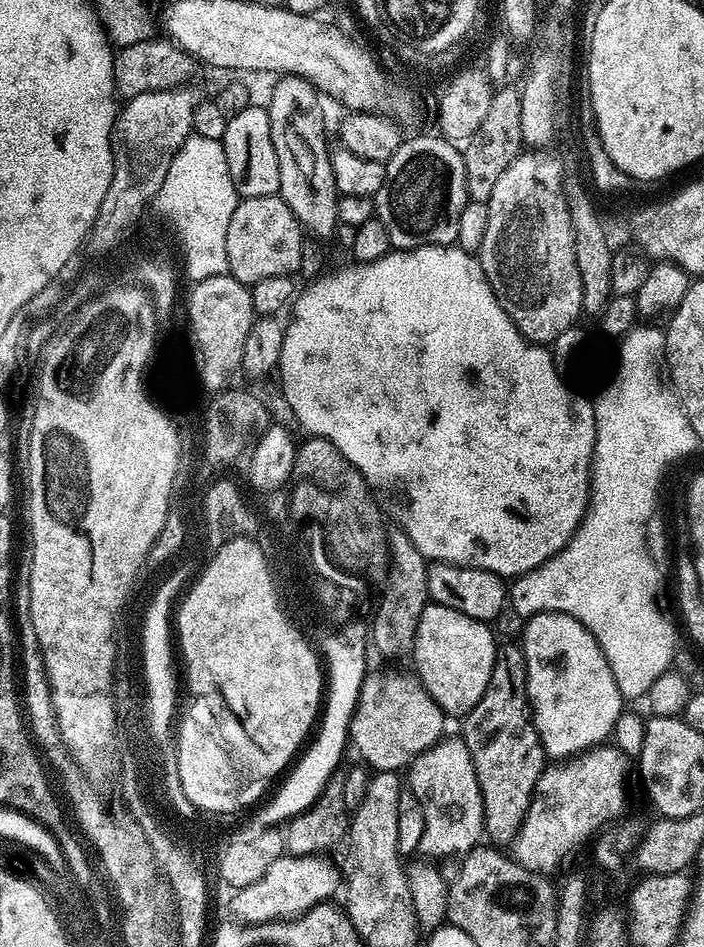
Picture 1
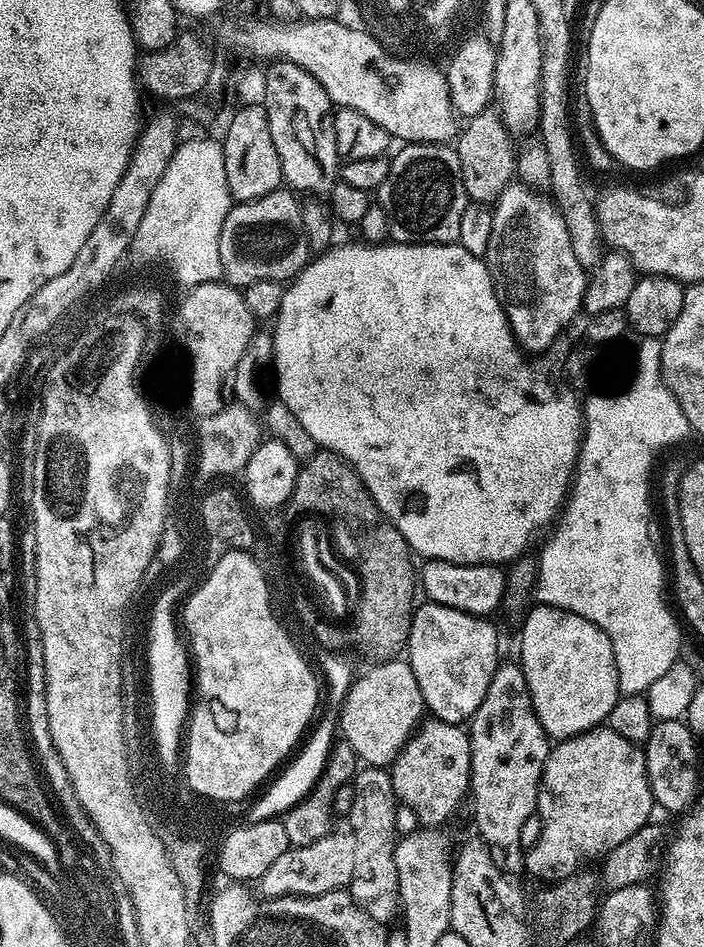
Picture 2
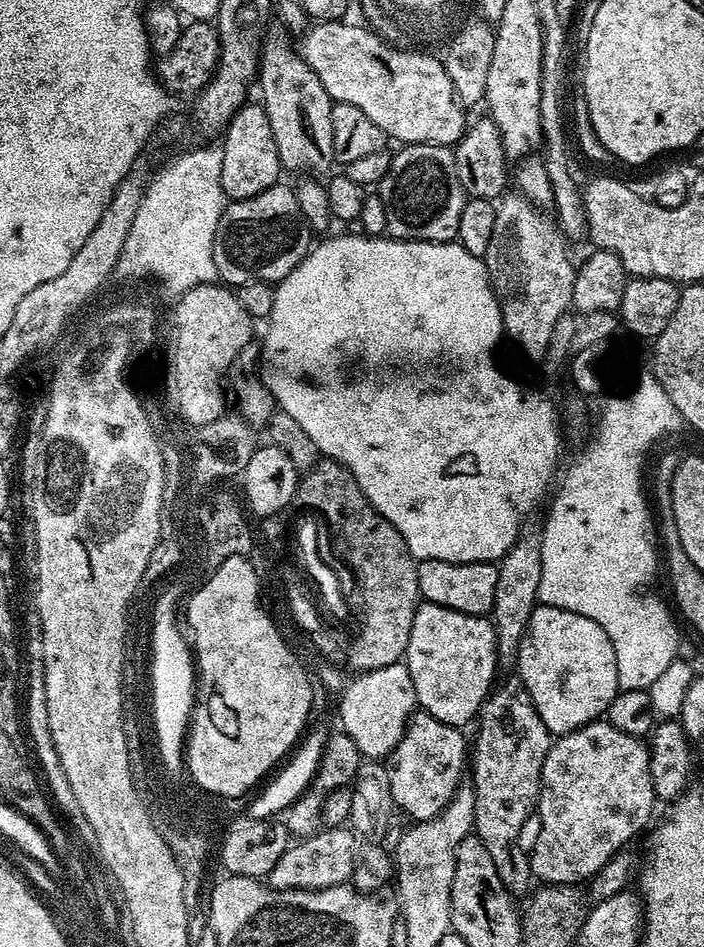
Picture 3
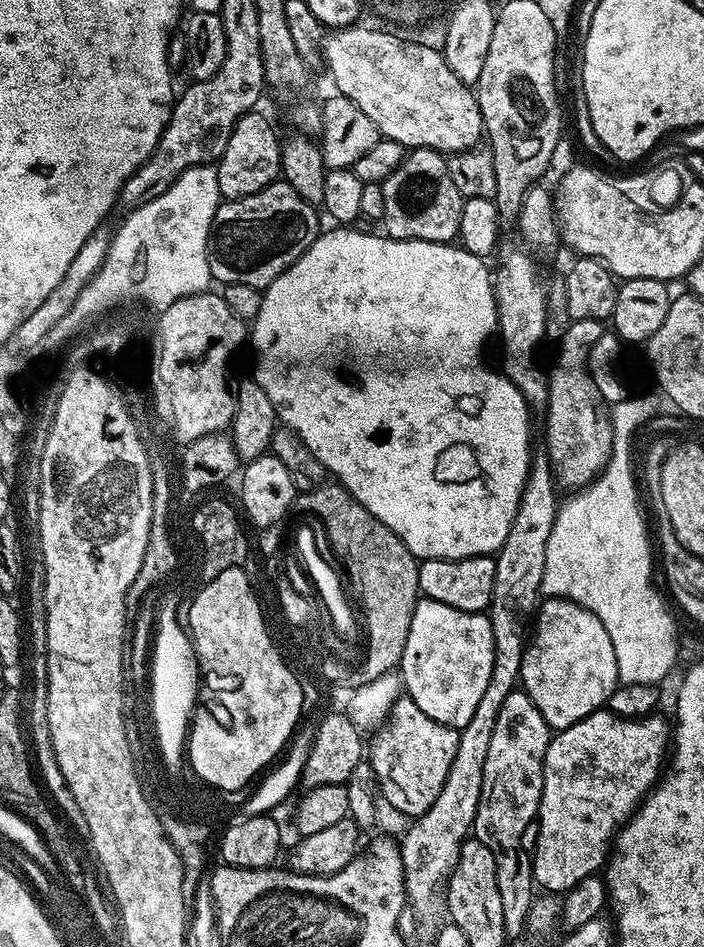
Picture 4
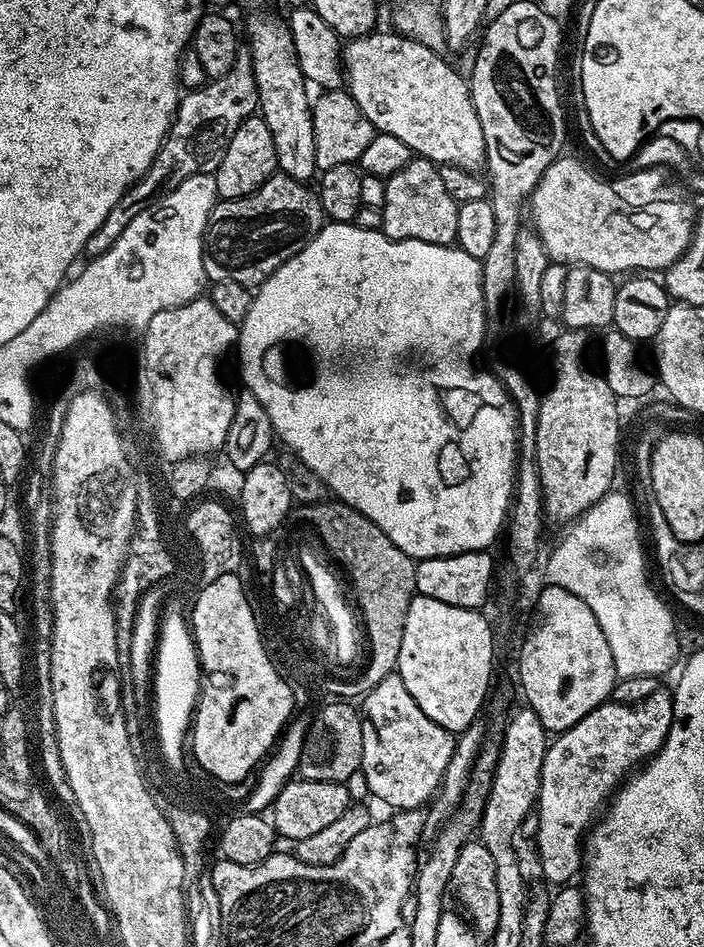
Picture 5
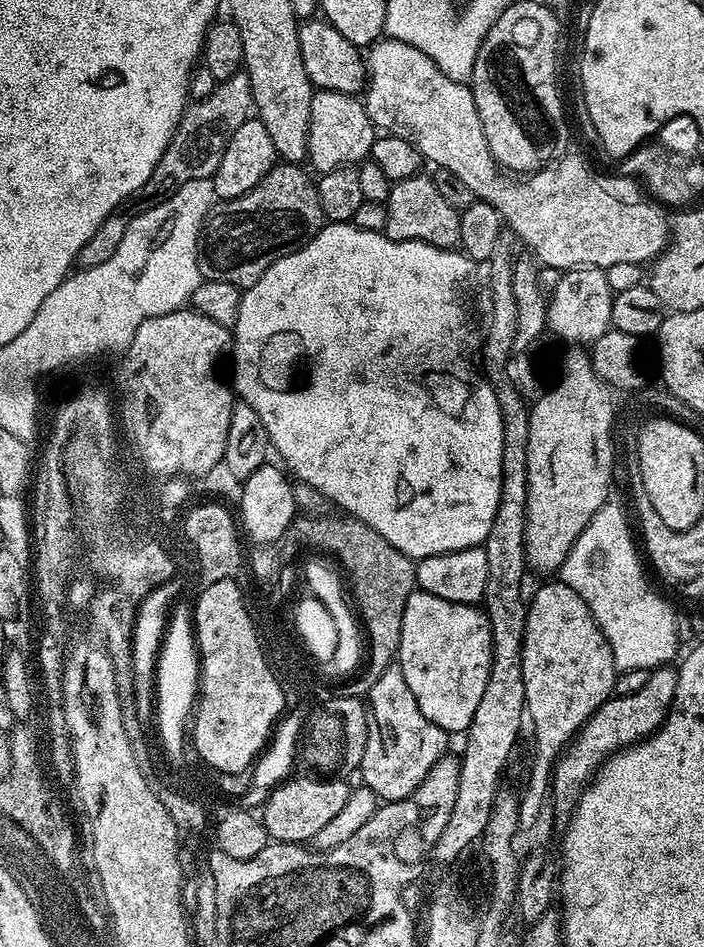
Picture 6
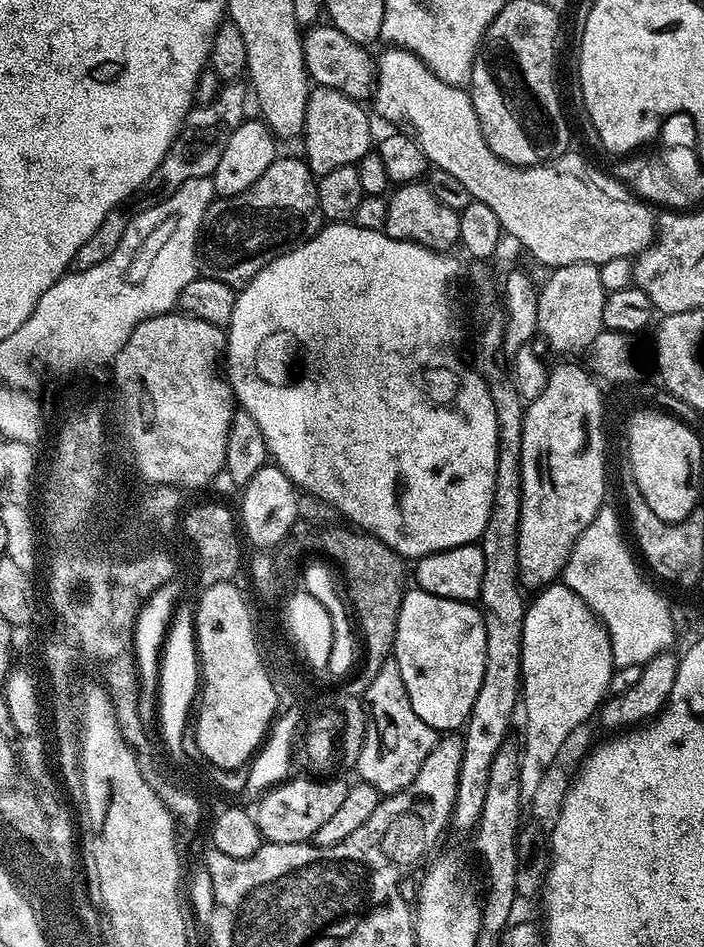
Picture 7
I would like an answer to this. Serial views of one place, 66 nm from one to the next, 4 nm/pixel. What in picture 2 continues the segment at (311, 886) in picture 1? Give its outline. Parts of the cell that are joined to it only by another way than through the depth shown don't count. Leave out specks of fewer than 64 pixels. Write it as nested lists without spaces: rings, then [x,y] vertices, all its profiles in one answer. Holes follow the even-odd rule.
[[[333,831],[310,846],[293,848],[289,846],[286,854],[270,865],[270,870],[262,874],[258,881],[259,895],[264,898],[281,896],[321,896],[327,892],[347,889],[354,874],[354,838],[347,831]]]

